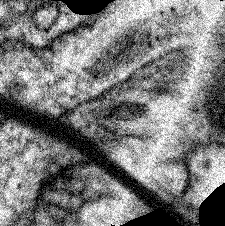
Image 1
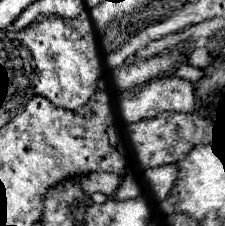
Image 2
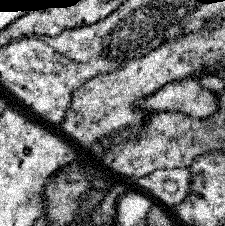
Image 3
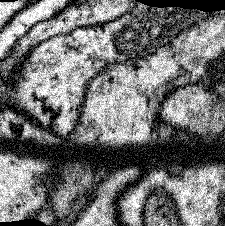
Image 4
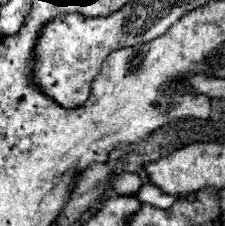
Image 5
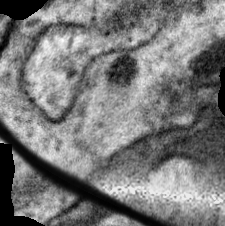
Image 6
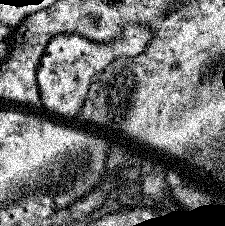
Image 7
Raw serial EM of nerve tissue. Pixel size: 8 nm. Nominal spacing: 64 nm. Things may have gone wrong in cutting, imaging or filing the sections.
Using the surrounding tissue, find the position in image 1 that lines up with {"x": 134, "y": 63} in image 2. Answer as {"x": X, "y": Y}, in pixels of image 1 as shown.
{"x": 141, "y": 76}

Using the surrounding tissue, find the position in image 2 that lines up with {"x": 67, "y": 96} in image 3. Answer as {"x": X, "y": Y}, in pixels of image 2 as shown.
{"x": 93, "y": 78}

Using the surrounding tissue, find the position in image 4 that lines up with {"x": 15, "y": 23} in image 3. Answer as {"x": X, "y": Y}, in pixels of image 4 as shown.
{"x": 24, "y": 35}

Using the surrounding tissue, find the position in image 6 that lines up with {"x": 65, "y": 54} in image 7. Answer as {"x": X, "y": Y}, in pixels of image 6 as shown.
{"x": 60, "y": 48}

